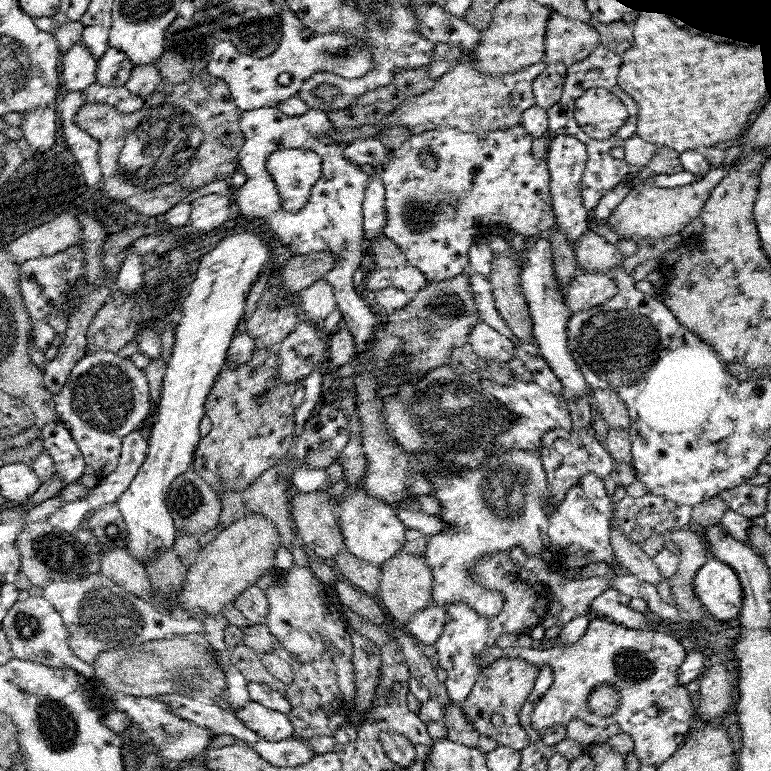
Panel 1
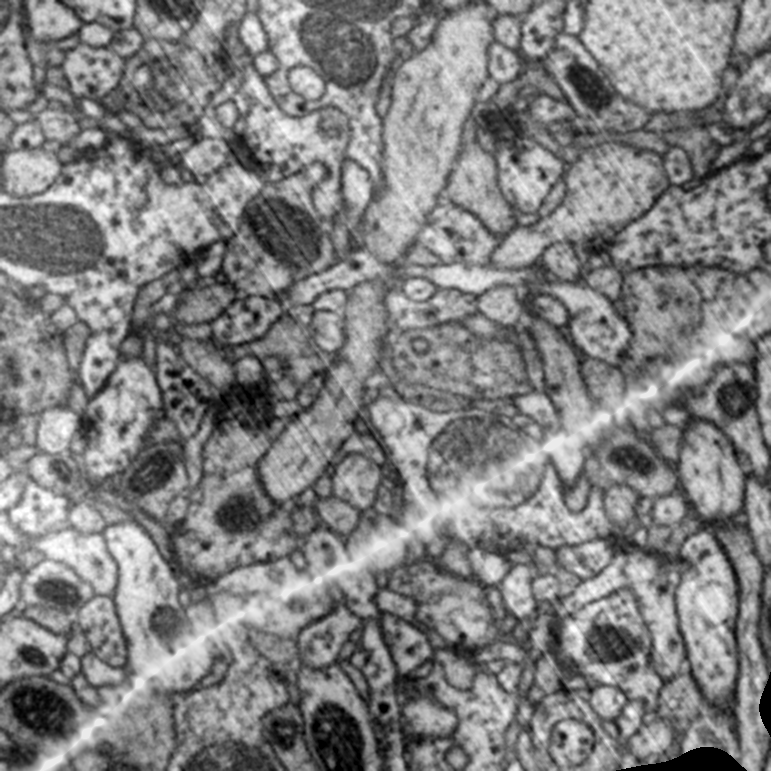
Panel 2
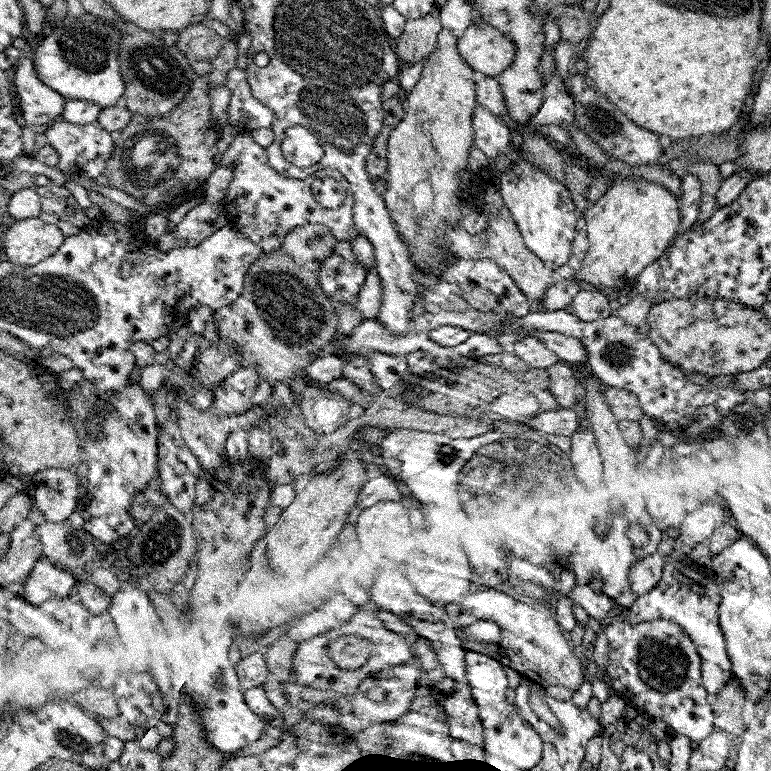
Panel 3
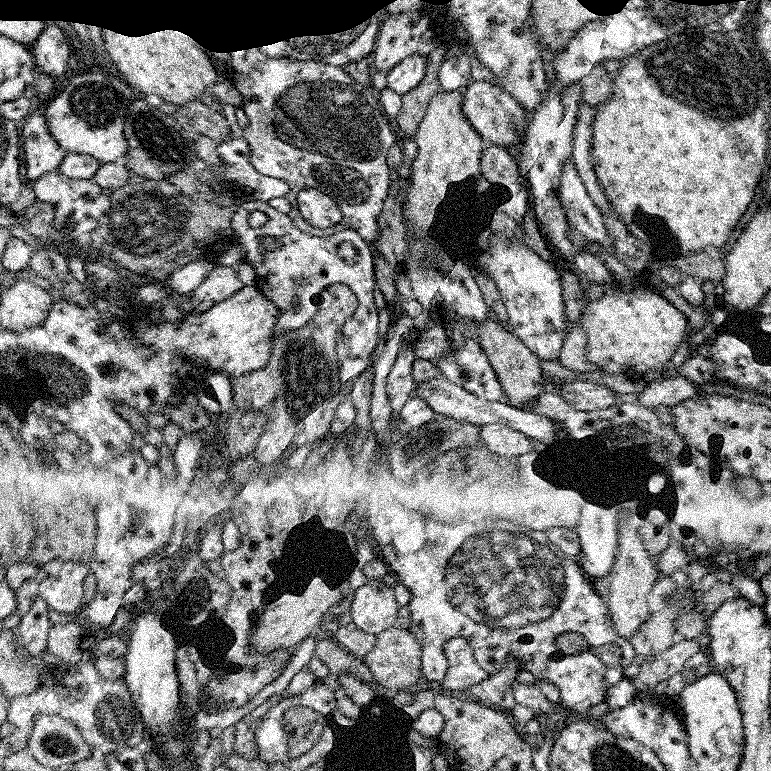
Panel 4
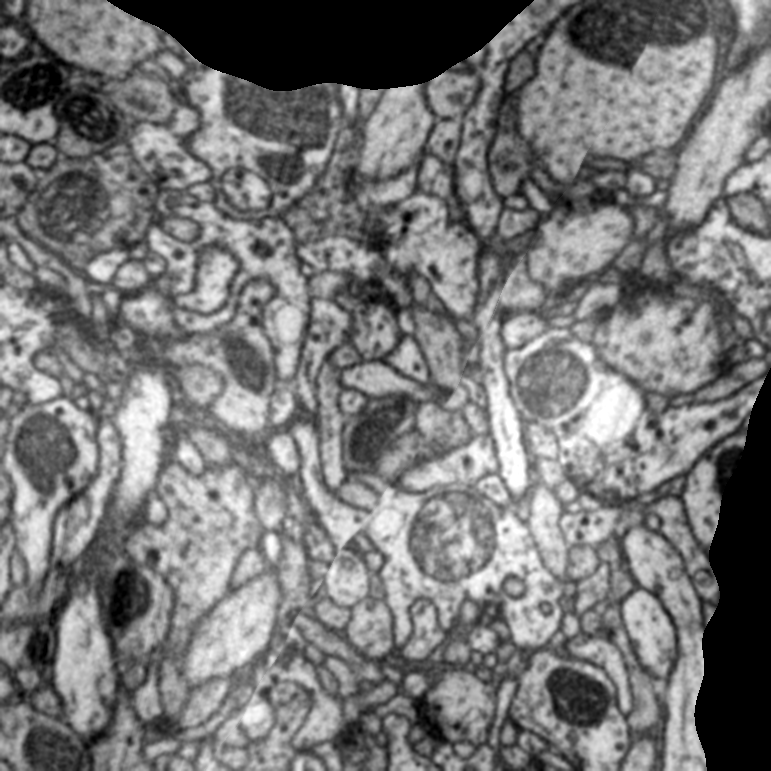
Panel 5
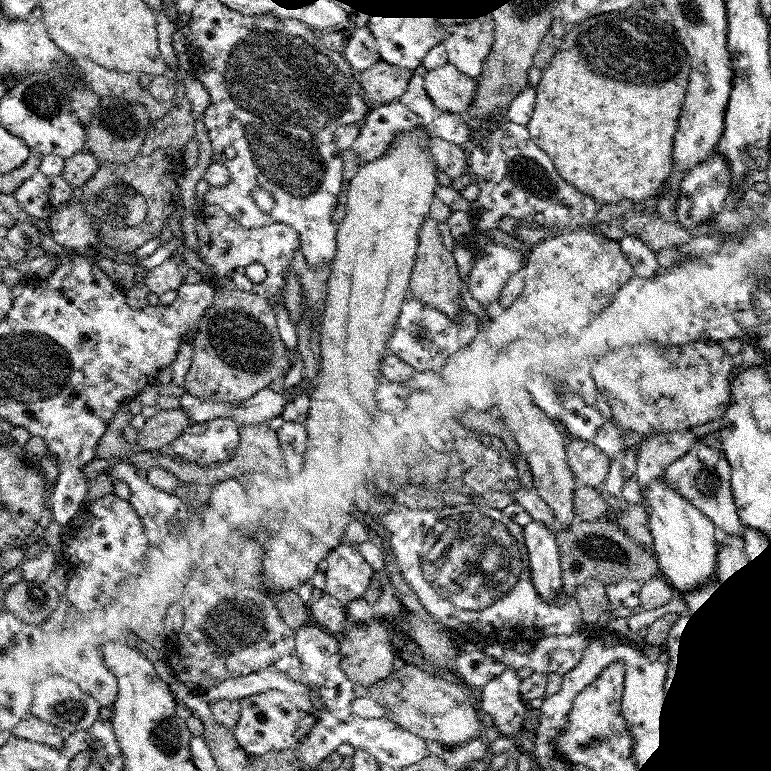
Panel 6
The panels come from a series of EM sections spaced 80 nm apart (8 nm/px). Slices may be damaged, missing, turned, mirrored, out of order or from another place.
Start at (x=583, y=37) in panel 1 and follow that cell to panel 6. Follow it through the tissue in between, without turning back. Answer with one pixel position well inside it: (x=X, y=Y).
(x=450, y=89)

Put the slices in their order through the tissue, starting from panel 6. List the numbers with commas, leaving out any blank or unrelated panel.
6, 2, 3, 4, 5, 1

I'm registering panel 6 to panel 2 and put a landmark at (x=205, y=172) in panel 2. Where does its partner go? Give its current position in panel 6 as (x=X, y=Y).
(x=163, y=291)

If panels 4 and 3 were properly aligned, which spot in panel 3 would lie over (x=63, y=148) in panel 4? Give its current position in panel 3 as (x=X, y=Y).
(x=59, y=92)

